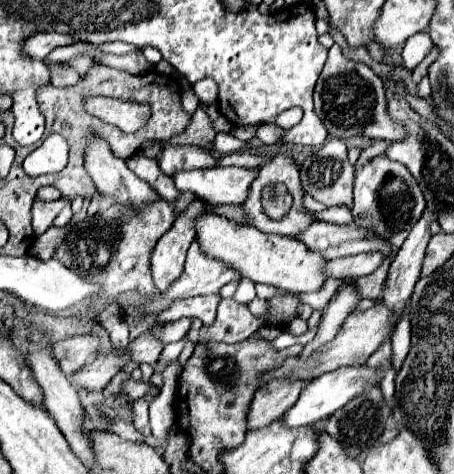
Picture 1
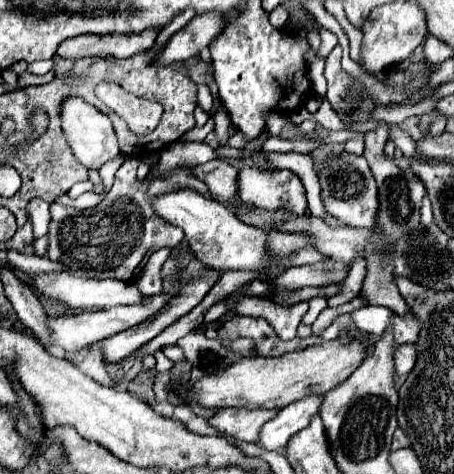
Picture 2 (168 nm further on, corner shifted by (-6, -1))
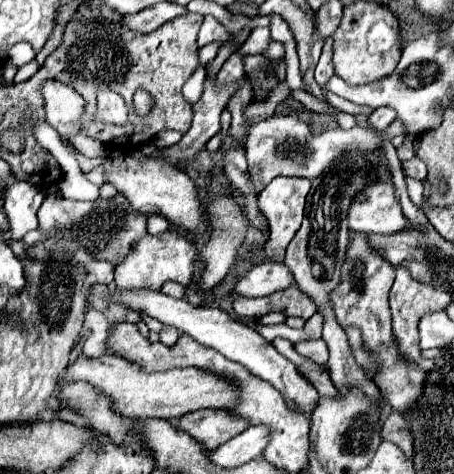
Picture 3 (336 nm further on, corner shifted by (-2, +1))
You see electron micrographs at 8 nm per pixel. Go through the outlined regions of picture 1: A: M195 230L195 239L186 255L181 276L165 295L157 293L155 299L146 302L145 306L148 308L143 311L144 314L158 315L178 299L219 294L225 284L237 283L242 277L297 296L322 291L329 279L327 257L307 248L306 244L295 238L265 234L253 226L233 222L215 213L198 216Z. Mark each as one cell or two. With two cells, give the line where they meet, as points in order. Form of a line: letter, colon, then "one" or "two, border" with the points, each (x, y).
A: two, border (195, 239), (208, 255), (226, 261), (243, 276)

